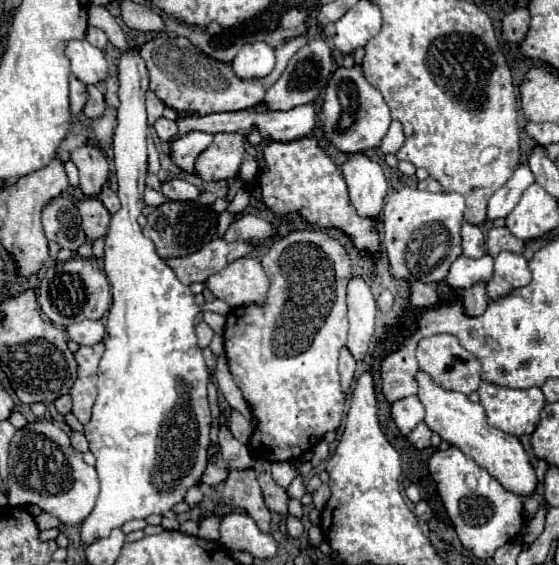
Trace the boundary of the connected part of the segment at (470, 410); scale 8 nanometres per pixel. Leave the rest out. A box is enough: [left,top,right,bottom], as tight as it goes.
[415,372,537,496]

